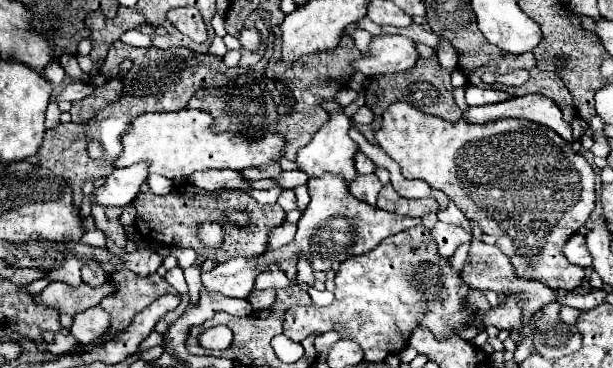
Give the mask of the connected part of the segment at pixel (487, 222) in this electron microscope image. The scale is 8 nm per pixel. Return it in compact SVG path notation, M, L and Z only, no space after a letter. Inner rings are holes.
M405 101L393 103L383 113L383 127L375 133L377 145L399 163L403 177L423 179L433 189L447 193L465 217L481 227L483 233L493 235L495 245L511 259L515 275L521 279L541 281L553 289L573 291L581 285L585 271L567 263L561 253L563 241L571 237L595 209L595 171L591 163L573 153L571 143L561 139L555 131L521 119L491 121L487 125L471 125L467 121L447 123L431 117Z

